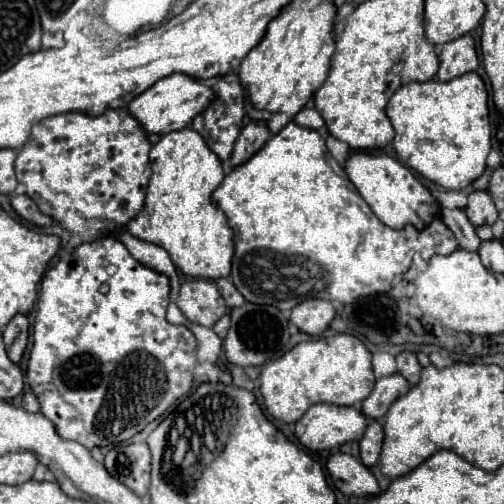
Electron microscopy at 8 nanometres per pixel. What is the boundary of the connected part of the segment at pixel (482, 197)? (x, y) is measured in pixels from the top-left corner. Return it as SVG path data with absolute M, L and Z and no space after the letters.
M487 191L469 193L469 203L465 207L465 213L473 225L483 225L483 223L493 225L499 215L493 197Z

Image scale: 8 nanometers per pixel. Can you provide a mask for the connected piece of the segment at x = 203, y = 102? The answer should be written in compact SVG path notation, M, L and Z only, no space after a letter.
M175 73L165 79L159 79L153 87L149 87L139 97L135 97L127 105L127 111L131 117L135 117L139 121L139 125L143 127L143 131L147 135L151 135L151 133L161 135L161 133L177 131L177 129L191 125L195 115L199 115L209 105L211 99L213 99L213 91L209 85L205 85L201 81L193 81L187 75Z

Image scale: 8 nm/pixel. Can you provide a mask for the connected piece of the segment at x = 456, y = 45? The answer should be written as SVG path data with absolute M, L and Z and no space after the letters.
M463 35L455 41L449 41L443 45L439 55L439 81L455 79L457 75L475 71L479 67L475 43L471 35Z

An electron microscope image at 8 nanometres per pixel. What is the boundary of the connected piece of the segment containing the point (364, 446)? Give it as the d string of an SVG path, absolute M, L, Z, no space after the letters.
M379 421L369 423L365 429L365 435L361 439L361 461L367 467L371 467L379 461L379 455L383 449L383 439L385 439L385 433L383 433L381 423Z

